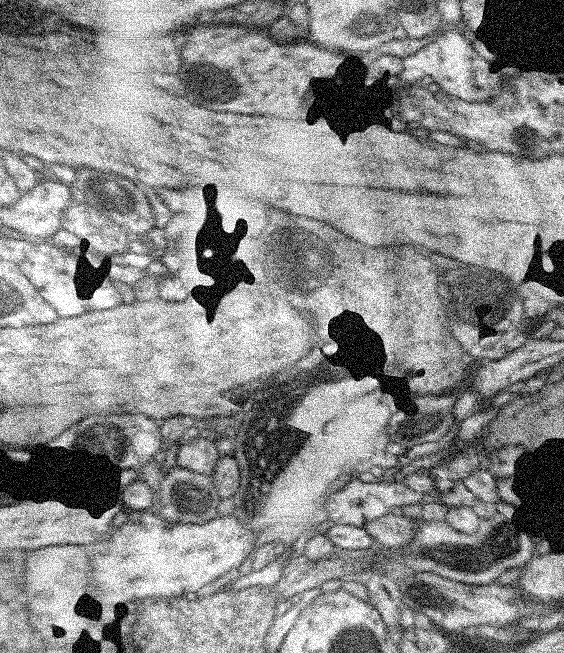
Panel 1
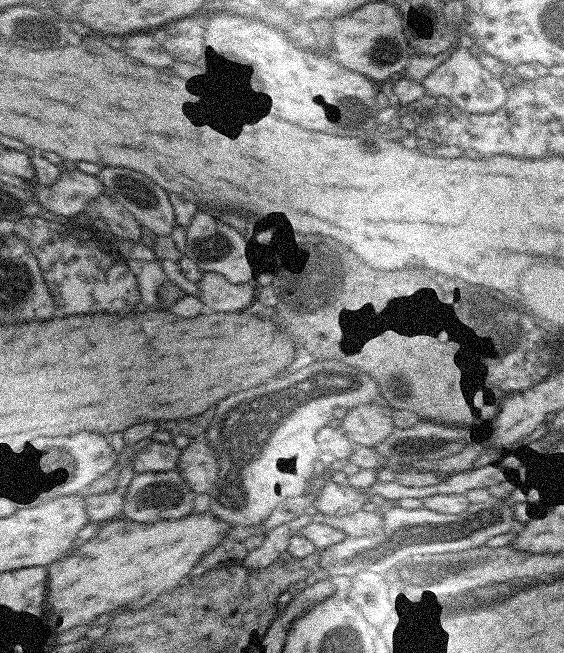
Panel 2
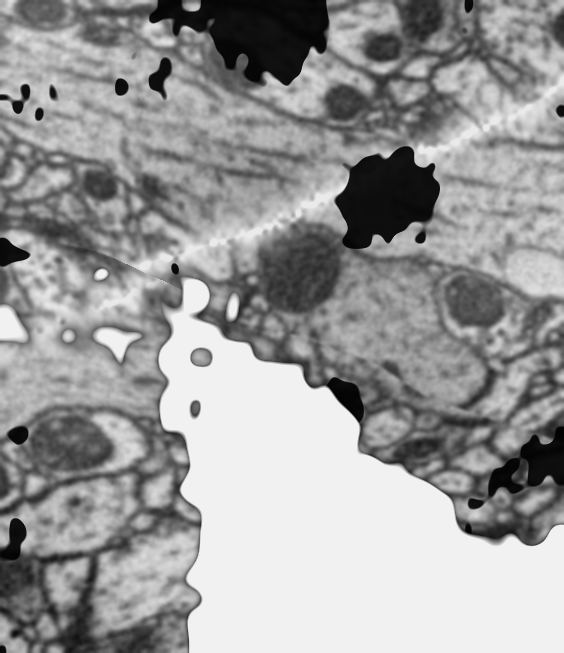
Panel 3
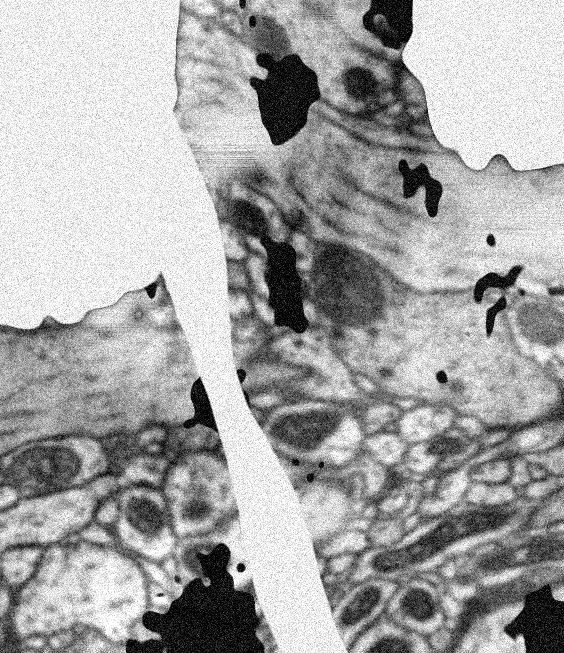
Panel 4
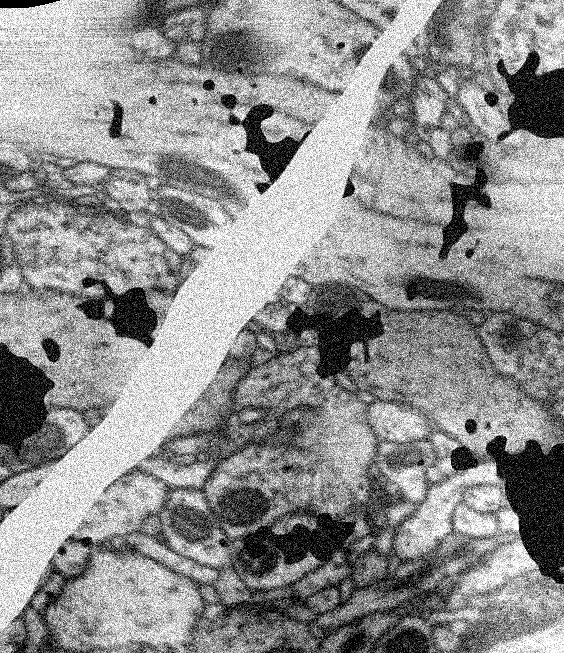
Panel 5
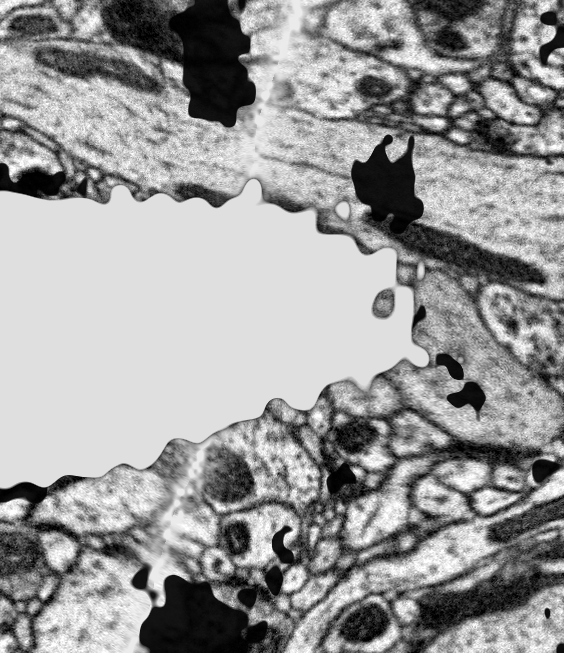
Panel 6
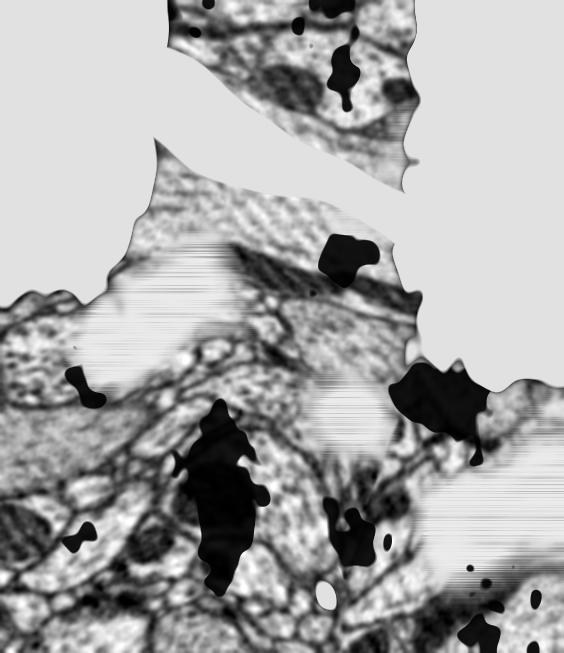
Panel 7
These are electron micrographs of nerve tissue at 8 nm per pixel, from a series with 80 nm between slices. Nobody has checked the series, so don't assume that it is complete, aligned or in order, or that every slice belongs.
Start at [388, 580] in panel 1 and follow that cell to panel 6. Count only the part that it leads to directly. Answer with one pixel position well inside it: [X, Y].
[369, 626]

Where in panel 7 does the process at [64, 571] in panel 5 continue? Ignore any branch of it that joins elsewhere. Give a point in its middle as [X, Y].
[27, 612]

